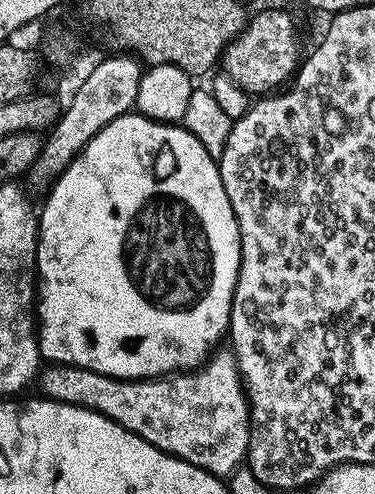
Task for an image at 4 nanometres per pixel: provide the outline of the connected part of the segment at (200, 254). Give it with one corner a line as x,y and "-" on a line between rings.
139,113
119,115
110,125
98,132
89,143
84,146
80,156
60,174
60,178
52,184
47,192
48,200
44,203
44,212
38,215
38,234
36,237
36,273
38,276
38,338
40,341
40,354
45,360
52,363
72,363
76,367
85,367
91,371
97,371
103,375
109,375
115,379
154,379
162,375
171,375
177,371
191,371
203,364
212,354
216,343
220,338
228,335
228,322
230,321
230,309
234,289
238,281
238,269
240,268
240,230
238,221
234,217
234,209
230,205
230,197
226,197
226,189
222,185
220,168
217,160
203,148
198,139
191,135
187,128
176,123
163,123
158,120
148,119

